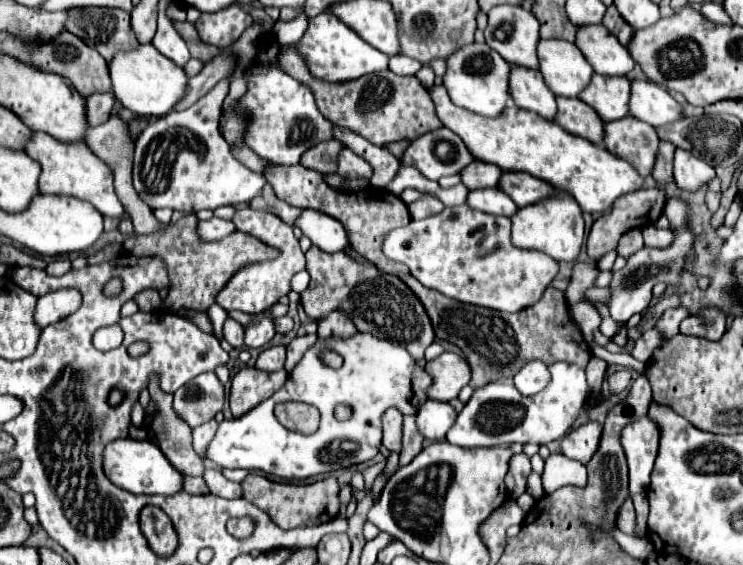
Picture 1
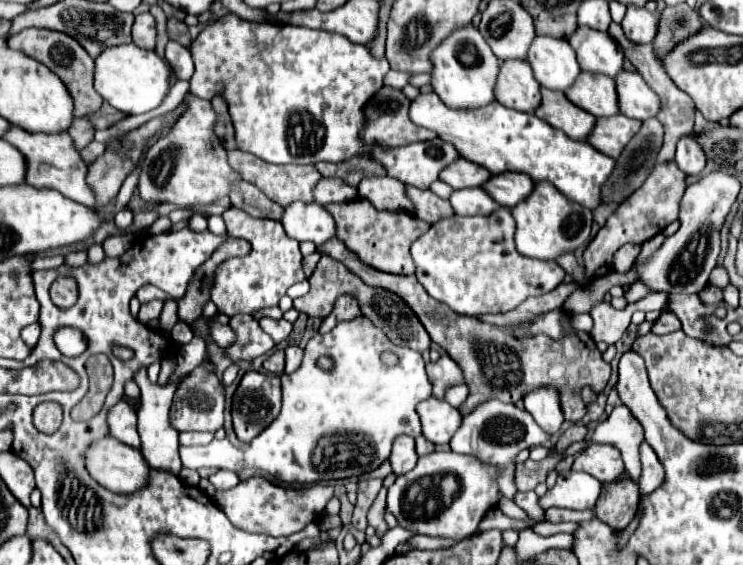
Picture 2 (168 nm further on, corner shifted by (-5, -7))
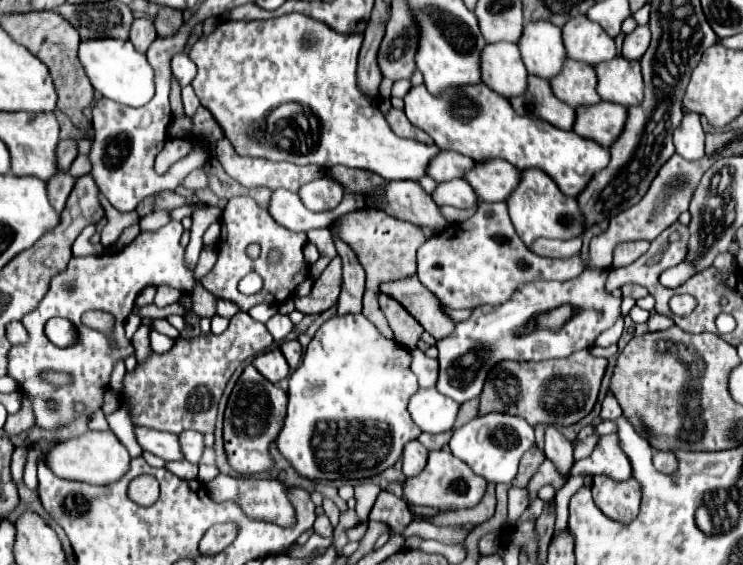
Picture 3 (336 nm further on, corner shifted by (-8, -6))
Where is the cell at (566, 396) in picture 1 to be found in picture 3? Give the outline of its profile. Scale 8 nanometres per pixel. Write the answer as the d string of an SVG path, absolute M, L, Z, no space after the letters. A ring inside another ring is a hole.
M489 413L489 415L479 415L477 419L457 429L449 441L449 447L457 459L461 459L473 469L473 473L493 483L509 483L517 475L517 465L521 455L533 443L535 443L535 433L533 427L525 423L525 419L507 413Z

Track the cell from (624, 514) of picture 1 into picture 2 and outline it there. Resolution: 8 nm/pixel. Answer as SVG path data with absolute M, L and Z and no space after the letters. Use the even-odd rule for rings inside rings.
M616 482L606 484L606 492L600 494L596 516L614 530L622 530L630 524L638 508L638 486L636 482Z

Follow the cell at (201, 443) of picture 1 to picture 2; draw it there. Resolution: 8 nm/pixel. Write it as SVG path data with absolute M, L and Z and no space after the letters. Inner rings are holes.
M182 432L180 444L182 446L198 446L198 444L210 444L214 438L214 432Z

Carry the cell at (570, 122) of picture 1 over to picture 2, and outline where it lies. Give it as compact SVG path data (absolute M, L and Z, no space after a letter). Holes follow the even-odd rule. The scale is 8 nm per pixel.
M542 90L542 106L536 110L536 116L548 122L552 128L566 132L566 136L572 140L582 142L588 140L596 126L596 118L590 112L574 106L564 94L554 90Z

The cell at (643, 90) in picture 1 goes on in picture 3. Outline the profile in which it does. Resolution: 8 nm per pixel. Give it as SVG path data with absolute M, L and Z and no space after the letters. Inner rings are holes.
M621 55L595 65L597 95L619 105L637 105L643 99L643 77L639 61L629 61Z

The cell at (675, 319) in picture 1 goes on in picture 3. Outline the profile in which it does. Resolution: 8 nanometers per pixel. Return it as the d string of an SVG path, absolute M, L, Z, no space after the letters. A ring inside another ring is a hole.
M655 313L655 315L651 315L651 317L649 317L647 327L649 327L649 331L665 331L665 329L673 327L673 321L671 321L669 317L665 317L665 315Z

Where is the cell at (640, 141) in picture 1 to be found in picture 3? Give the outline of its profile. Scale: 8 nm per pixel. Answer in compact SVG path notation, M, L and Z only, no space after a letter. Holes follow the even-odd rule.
M599 101L597 105L579 105L575 109L573 131L585 139L593 139L609 147L625 127L627 109L617 103Z

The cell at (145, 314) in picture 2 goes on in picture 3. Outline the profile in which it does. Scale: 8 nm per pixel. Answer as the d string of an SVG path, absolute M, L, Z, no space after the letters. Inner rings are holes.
M161 285L157 289L157 295L155 295L155 305L157 307L165 307L169 303L177 303L179 297L181 297L181 291L179 289L173 289L169 285Z

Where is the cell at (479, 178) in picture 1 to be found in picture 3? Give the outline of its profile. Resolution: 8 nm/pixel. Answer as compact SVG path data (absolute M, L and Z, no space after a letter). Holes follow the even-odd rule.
M439 151L427 165L425 173L433 177L435 181L451 181L457 177L463 177L465 171L473 167L473 159L455 153L455 151Z

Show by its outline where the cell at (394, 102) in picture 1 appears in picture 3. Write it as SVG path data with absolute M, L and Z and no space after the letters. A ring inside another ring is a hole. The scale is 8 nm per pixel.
M389 109L387 123L389 123L389 127L393 129L393 133L399 135L399 137L415 139L415 141L421 141L421 143L425 143L425 145L433 145L433 139L431 139L427 133L423 133L421 129L413 127L413 125L409 123L409 119L405 117L405 111L403 111L403 109Z

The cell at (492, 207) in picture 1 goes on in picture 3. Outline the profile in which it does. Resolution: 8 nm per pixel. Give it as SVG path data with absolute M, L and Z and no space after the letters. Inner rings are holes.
M453 179L453 181L437 183L431 197L439 207L453 205L459 209L469 209L469 207L477 205L477 197L465 179Z

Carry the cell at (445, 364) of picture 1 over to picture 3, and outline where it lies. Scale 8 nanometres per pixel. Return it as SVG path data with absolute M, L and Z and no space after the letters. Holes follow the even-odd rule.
M419 349L411 351L411 355L413 355L411 369L413 369L413 373L417 373L419 385L421 385L421 387L435 387L437 377L439 377L437 359L427 357L427 355L425 355L423 351L419 351Z

